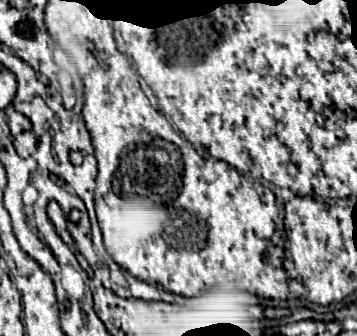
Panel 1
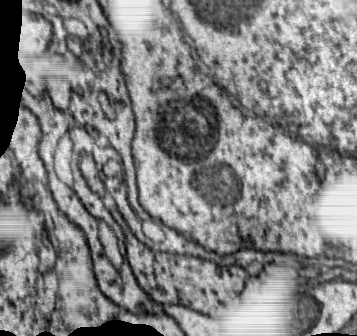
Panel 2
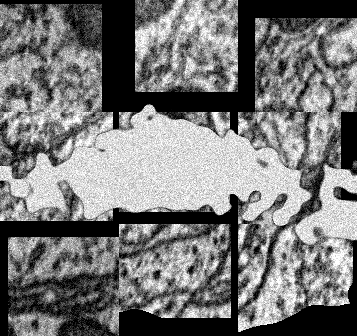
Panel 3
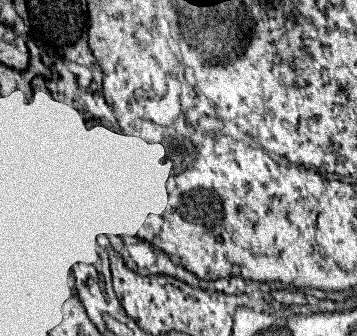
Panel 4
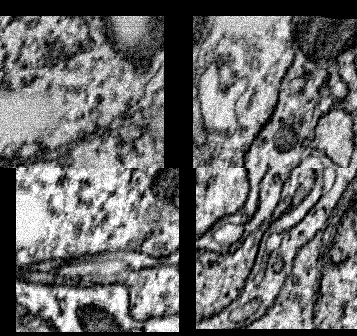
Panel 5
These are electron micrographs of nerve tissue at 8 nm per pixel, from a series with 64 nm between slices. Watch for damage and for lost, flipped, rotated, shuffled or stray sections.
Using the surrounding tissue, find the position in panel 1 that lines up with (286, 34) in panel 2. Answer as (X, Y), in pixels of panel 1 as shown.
(247, 78)

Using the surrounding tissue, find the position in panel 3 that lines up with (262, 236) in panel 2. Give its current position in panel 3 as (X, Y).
(108, 258)

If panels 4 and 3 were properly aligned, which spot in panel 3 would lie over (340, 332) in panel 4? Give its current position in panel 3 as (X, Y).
(19, 332)

